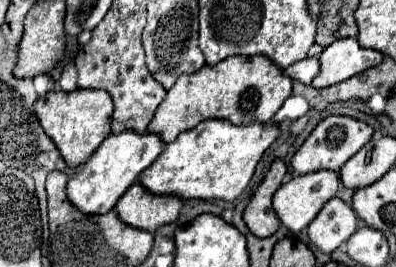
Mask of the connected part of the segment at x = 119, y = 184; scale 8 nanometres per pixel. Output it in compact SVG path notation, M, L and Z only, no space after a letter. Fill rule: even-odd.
M122 131L118 135L110 135L102 141L96 153L78 167L78 173L68 179L68 199L82 213L108 213L116 201L124 195L124 191L138 181L140 173L164 151L164 143L158 133L134 133Z

